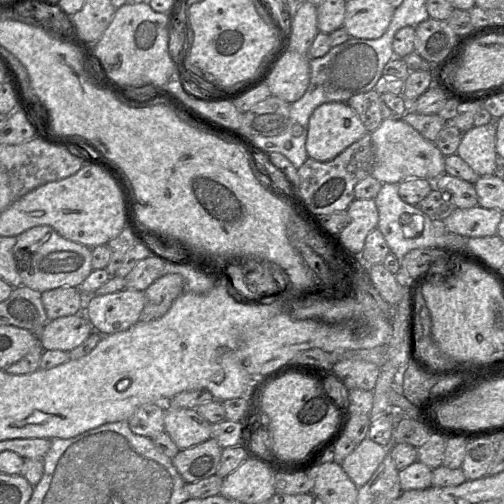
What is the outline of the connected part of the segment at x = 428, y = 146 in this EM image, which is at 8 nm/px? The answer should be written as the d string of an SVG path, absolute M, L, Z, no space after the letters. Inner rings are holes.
M383 119L370 136L374 154L370 175L382 183L398 184L408 178L425 178L433 182L445 173L445 156L439 148L402 119Z

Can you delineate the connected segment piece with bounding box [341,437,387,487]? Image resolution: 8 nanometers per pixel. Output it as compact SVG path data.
M368 437L356 445L343 460L341 467L357 487L363 486L387 454L387 447L379 445Z

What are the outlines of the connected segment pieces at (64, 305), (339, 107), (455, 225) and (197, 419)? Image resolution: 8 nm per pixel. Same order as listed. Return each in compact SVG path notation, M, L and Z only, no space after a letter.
M59 287L41 293L49 321L81 312L85 297L77 287Z
M346 102L321 104L309 118L306 138L308 157L319 162L331 161L367 132Z
M475 206L455 208L442 224L451 233L466 237L487 237L497 234L503 212Z
M165 404L164 429L180 450L211 438L211 424L194 408L170 409Z

